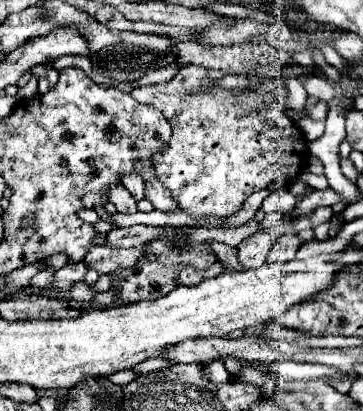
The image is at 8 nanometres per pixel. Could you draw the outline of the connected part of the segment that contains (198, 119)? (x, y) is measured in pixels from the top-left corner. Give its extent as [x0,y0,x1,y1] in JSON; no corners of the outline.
[132,66,306,220]

